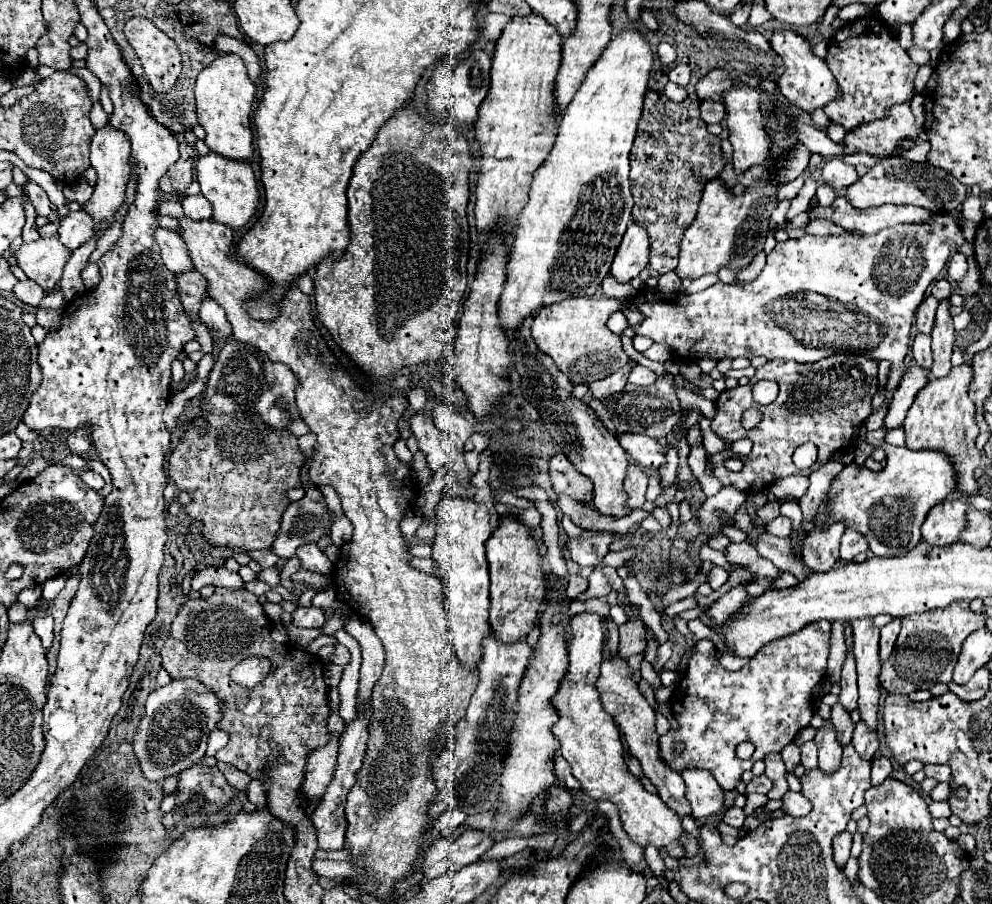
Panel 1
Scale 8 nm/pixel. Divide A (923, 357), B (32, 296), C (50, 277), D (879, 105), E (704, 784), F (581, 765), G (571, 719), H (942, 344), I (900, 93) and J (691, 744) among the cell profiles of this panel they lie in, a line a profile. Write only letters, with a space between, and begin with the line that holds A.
A
B
C
D I
E
F G
H
J

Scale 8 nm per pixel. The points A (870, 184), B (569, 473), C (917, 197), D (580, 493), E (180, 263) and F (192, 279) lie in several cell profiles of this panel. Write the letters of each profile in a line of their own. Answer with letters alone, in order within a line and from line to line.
A C
B D
E
F

